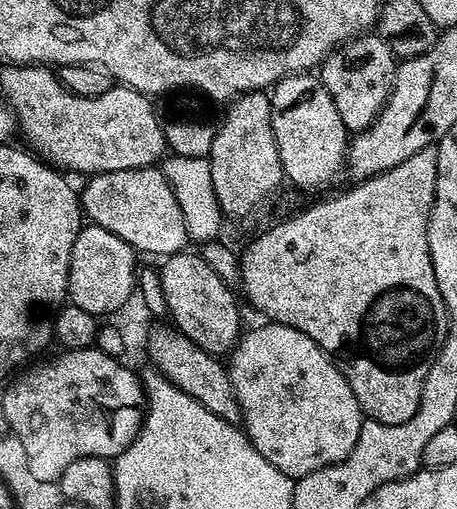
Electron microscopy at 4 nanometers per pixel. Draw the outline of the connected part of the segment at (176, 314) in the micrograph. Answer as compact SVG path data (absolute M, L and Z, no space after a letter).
M188 253L167 255L164 266L159 267L168 314L175 329L181 330L195 346L217 356L227 355L242 333L233 287L225 284L199 253Z

